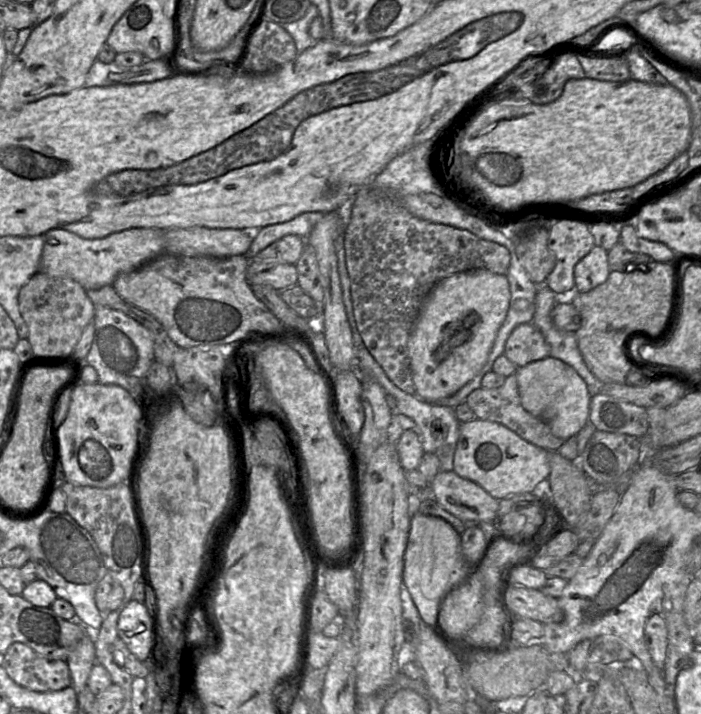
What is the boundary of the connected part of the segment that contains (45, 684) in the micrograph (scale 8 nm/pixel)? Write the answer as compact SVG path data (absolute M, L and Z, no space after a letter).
M19 642L8 648L2 666L16 684L31 691L59 691L71 686L66 661L46 659Z

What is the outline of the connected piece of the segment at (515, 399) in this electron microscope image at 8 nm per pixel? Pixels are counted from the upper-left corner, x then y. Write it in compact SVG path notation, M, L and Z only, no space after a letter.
M515 373L506 377L504 384L498 388L487 389L480 387L472 391L465 402L472 409L477 419L500 423L525 441L542 449L556 451L565 442L553 435L550 427L543 420L531 415L524 409L521 404Z

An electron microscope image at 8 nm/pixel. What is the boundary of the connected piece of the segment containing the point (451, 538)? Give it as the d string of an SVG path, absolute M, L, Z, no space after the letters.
M416 512L404 554L403 583L412 598L420 620L433 627L438 623L440 605L445 596L466 579L461 535L444 519Z

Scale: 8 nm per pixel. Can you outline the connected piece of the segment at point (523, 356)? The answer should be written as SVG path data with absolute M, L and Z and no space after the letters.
M533 323L515 327L506 340L504 353L517 367L544 359L550 355L550 346Z

